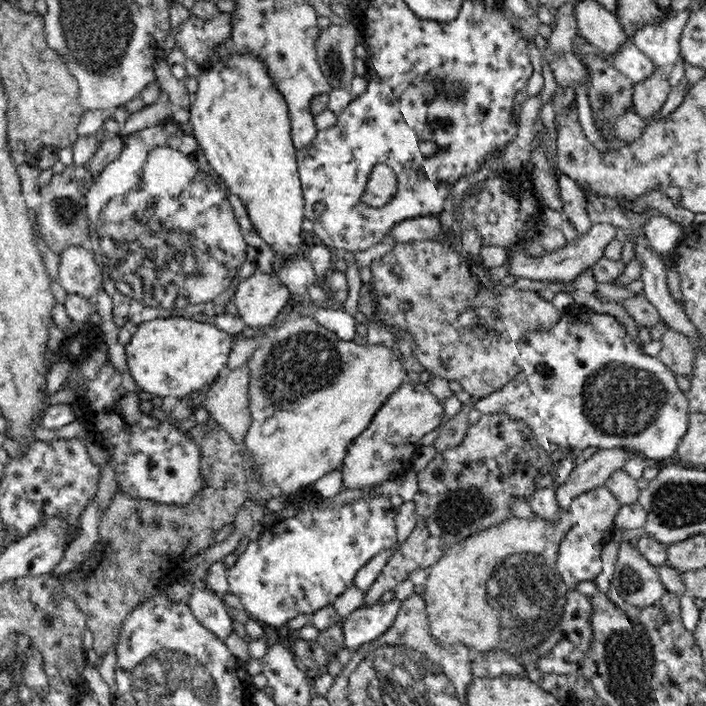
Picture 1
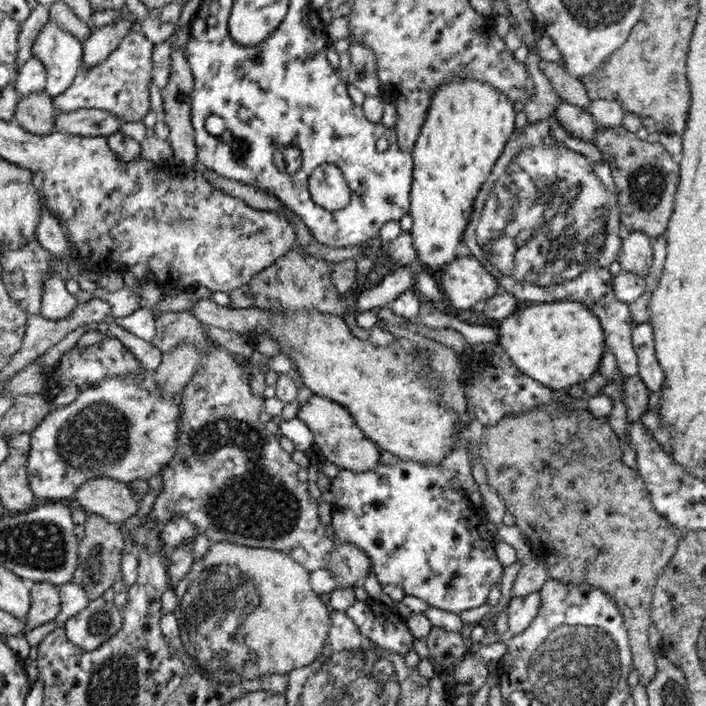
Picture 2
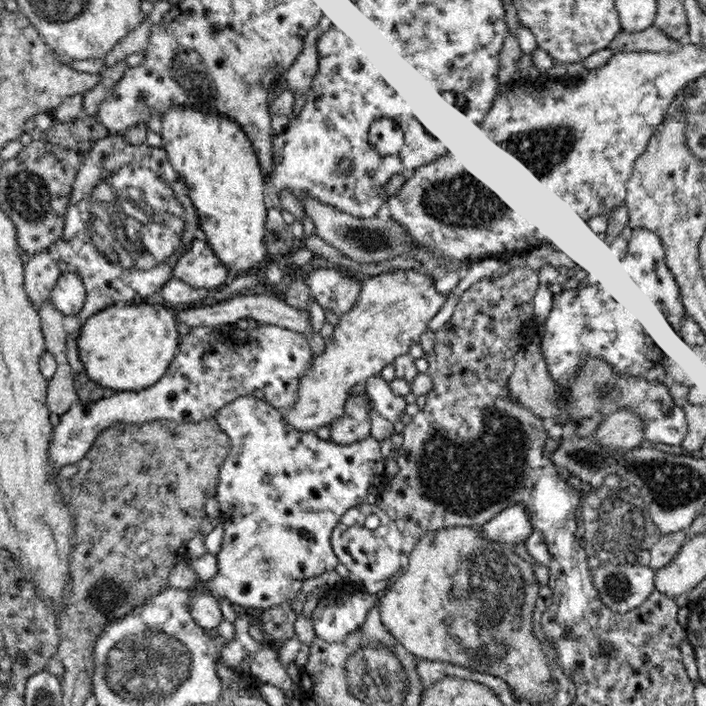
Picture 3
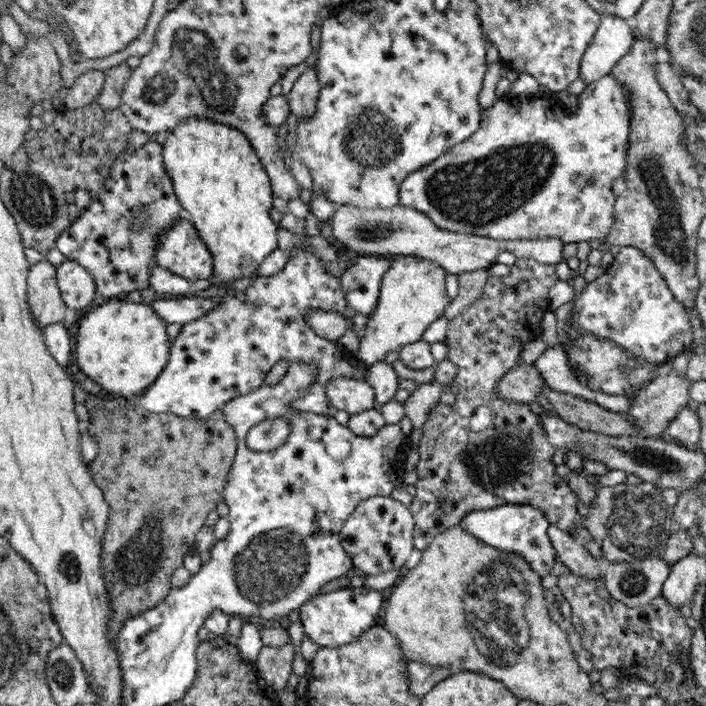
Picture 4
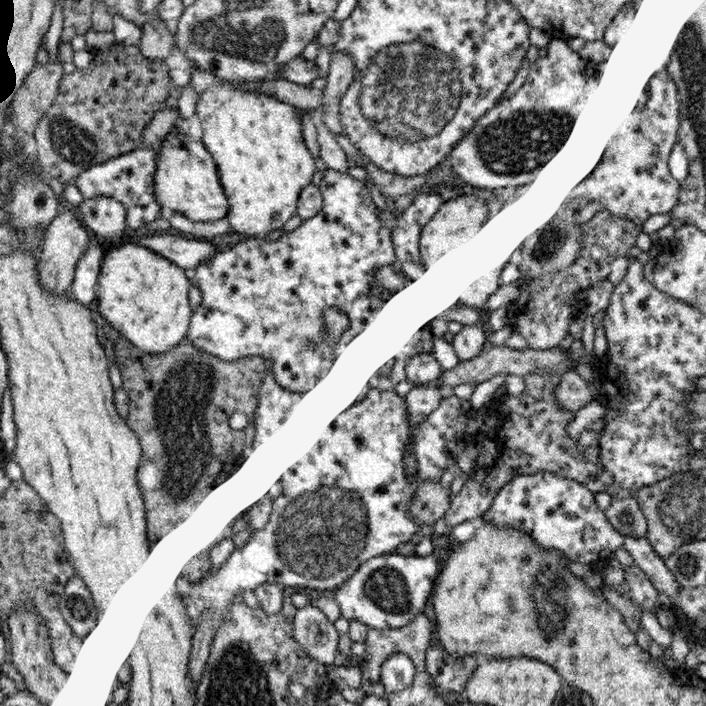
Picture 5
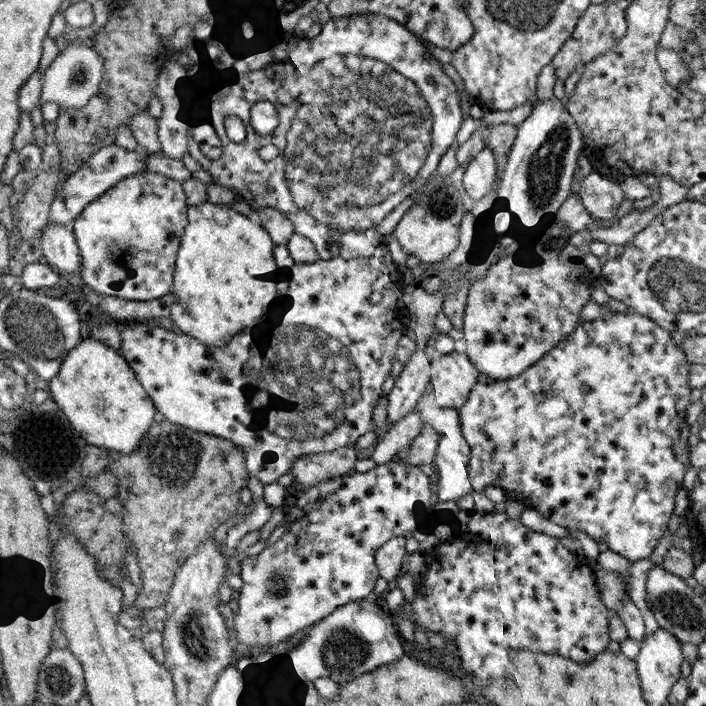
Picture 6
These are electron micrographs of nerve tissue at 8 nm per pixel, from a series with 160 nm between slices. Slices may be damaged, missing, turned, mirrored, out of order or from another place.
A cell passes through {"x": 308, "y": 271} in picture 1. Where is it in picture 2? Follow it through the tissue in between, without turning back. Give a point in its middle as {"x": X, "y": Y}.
{"x": 400, "y": 281}

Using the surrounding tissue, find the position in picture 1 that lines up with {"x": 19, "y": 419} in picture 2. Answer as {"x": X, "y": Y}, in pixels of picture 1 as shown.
{"x": 698, "y": 373}

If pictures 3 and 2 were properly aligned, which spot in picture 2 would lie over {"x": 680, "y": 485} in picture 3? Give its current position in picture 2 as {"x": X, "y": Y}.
{"x": 27, "y": 538}

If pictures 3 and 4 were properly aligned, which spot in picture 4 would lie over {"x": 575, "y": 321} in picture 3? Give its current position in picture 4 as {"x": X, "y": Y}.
{"x": 584, "y": 312}

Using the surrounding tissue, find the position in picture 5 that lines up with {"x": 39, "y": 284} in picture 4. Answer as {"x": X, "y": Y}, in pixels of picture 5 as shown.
{"x": 69, "y": 219}

